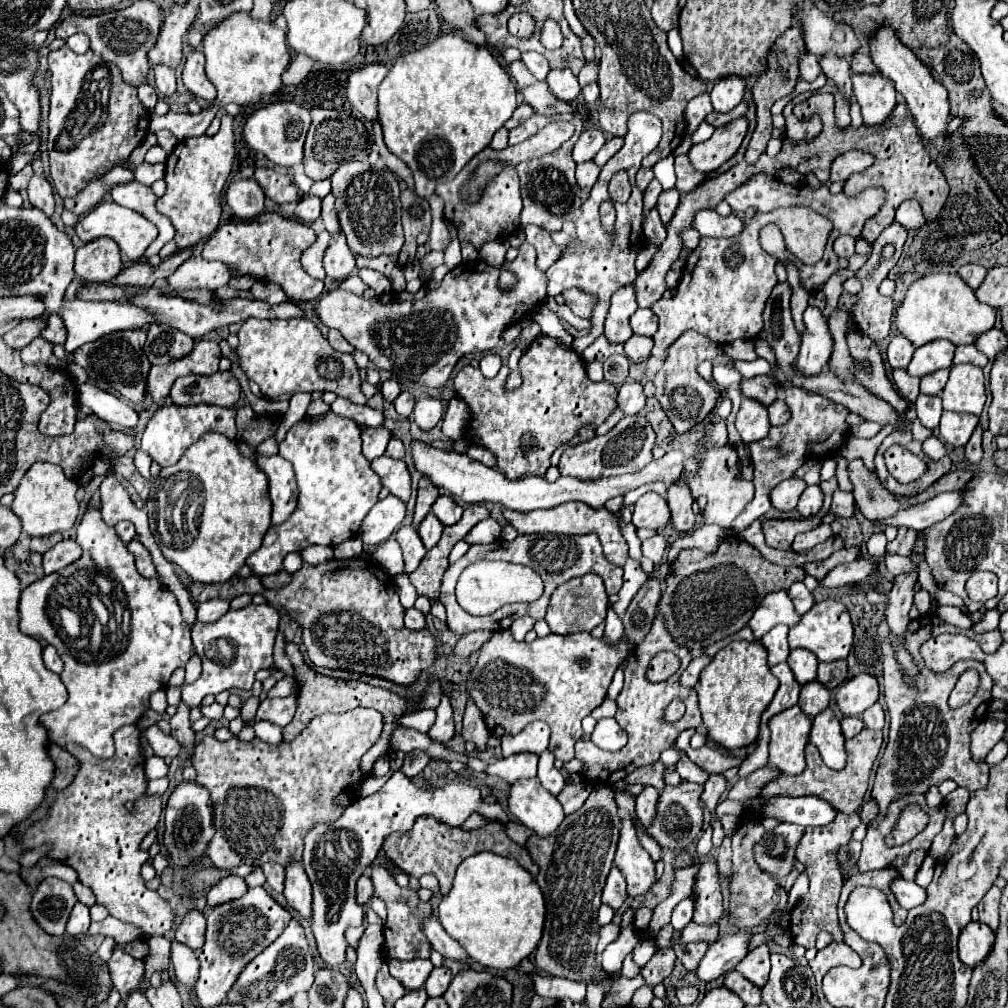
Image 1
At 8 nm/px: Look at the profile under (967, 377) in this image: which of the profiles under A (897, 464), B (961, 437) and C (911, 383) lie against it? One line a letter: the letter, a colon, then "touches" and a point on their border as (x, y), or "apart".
A: apart
B: touches (961, 412)
C: apart

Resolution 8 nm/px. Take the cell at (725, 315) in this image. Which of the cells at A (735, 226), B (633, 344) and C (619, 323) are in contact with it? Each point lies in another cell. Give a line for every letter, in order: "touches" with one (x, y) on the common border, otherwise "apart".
A: touches (725, 237)
B: touches (647, 336)
C: touches (629, 321)

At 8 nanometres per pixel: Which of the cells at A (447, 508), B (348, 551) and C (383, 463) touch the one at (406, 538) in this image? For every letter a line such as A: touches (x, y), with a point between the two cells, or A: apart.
A: apart
B: apart
C: apart

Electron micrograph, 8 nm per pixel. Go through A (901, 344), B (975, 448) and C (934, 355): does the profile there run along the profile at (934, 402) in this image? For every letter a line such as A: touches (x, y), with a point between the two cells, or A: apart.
A: apart
B: apart
C: apart

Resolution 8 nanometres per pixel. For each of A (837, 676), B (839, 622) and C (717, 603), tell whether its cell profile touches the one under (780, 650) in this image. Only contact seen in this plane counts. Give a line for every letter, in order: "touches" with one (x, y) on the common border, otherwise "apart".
A: apart
B: touches (787, 639)
C: apart

